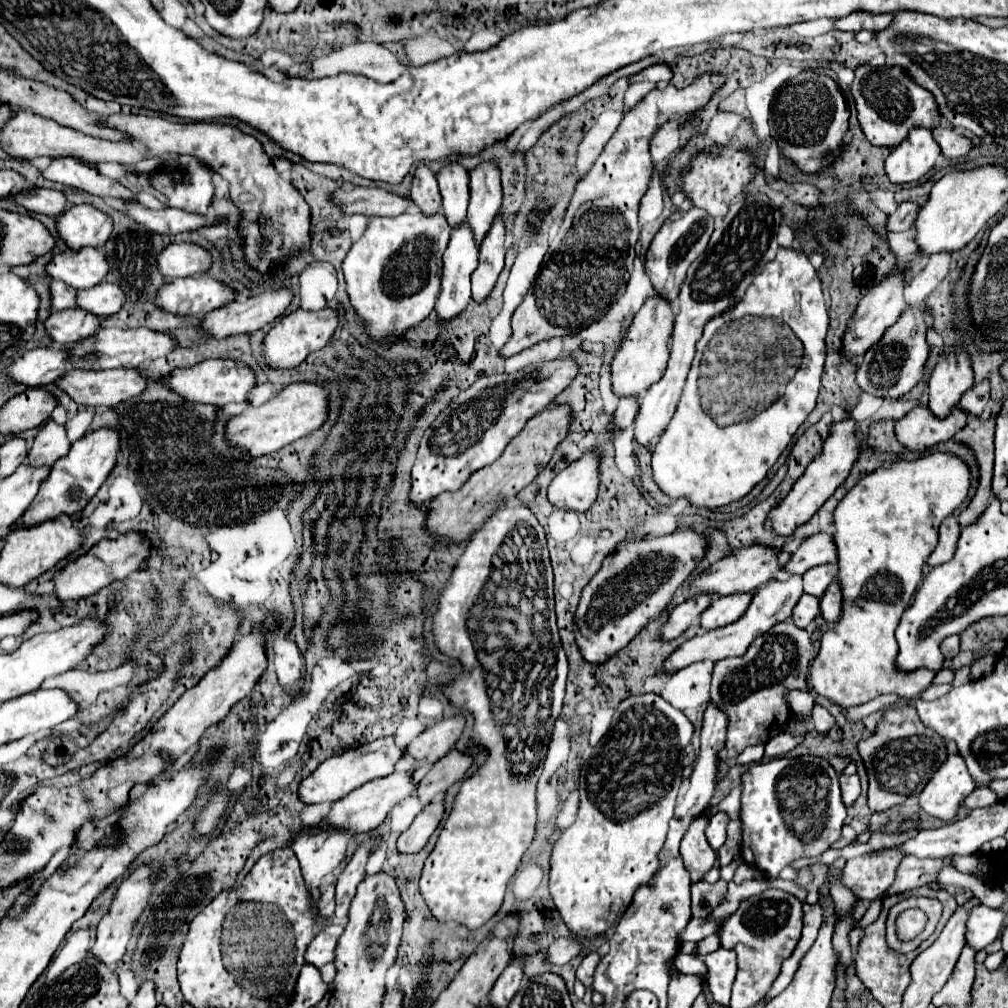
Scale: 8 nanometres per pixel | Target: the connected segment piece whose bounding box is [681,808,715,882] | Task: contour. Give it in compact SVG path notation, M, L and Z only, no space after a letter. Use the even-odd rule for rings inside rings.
M709 808L703 810L703 814L695 818L695 822L691 822L687 834L681 840L681 856L693 882L701 880L701 876L715 864L715 852L705 838L705 828L709 822L707 814Z

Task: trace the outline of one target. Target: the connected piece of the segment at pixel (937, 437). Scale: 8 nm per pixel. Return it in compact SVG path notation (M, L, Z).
M915 406L907 416L897 420L895 434L909 450L925 450L939 442L947 442L967 424L967 412L955 406L947 418L935 418L927 406Z

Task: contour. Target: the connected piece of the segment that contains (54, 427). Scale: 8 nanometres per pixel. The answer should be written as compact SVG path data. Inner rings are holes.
M49 420L35 436L35 442L29 450L29 464L35 468L43 464L53 466L53 462L63 458L69 452L69 448L71 448L71 442L67 438L65 426Z

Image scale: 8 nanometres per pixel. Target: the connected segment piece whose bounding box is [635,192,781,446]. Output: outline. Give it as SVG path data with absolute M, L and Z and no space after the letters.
M763 192L743 194L735 198L735 202L731 202L729 212L723 216L721 228L715 228L707 250L689 266L687 278L679 292L679 314L675 316L669 362L665 366L663 378L655 382L655 386L651 386L647 394L643 394L641 398L643 402L635 418L635 440L641 446L653 444L669 424L695 356L695 344L699 342L707 320L735 306L745 296L745 290L751 284L753 276L775 258L775 252L779 248L777 244L779 224L781 210L773 208L767 194Z

